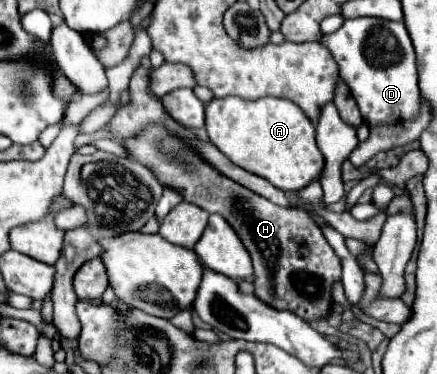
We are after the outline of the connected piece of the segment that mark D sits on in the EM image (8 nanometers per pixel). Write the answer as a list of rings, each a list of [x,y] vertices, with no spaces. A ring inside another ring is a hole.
[[[357,17],[357,19],[345,19],[343,27],[337,29],[331,35],[321,35],[319,39],[333,55],[333,59],[339,65],[341,79],[351,91],[351,97],[355,99],[363,123],[367,127],[377,125],[393,125],[395,121],[405,123],[407,119],[415,119],[421,111],[421,93],[417,87],[417,65],[415,65],[415,51],[409,39],[409,33],[401,21],[387,21],[387,19],[375,19],[375,17]]]

